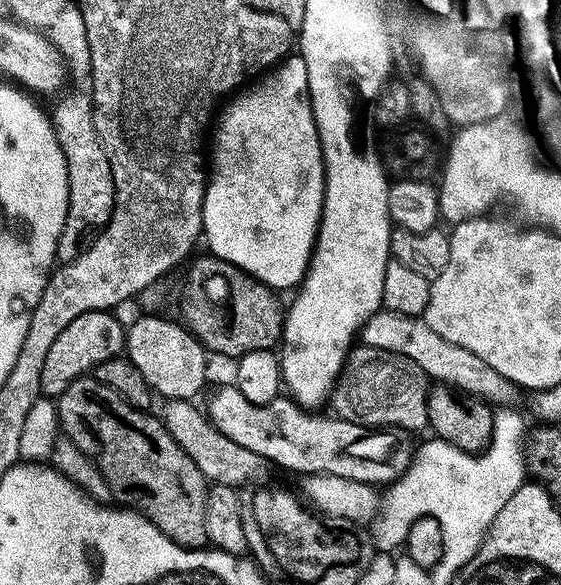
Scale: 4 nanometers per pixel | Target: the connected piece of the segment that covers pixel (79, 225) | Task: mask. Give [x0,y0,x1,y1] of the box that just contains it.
[51,90,115,265]

